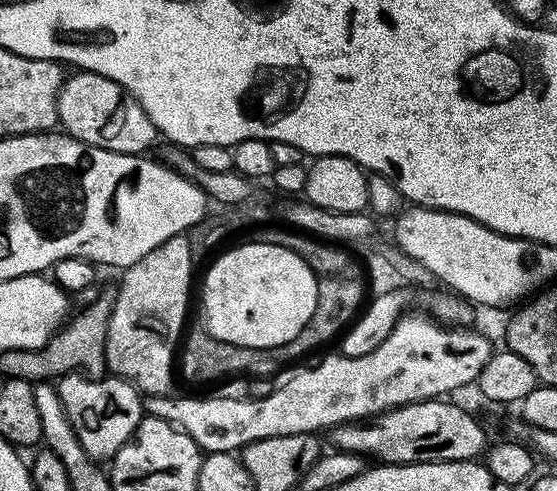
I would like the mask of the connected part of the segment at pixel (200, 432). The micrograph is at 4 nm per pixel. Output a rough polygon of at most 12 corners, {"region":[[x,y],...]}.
{"region":[[406,313],[262,398],[149,396],[205,454],[472,387],[479,331]]}

